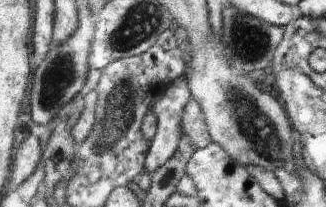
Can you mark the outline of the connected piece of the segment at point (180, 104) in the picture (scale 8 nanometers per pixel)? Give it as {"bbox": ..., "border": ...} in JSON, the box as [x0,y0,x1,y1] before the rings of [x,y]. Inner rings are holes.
{"bbox":[145,76,191,175],"border":[[[184,76],[166,86],[166,90],[152,108],[159,118],[159,131],[153,138],[147,158],[145,170],[150,175],[162,168],[168,159],[174,156],[183,134],[181,130],[182,113],[190,99],[191,92],[187,85],[186,76]]]}

